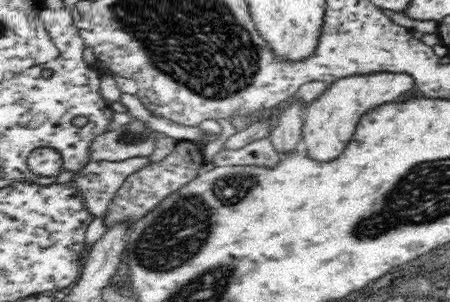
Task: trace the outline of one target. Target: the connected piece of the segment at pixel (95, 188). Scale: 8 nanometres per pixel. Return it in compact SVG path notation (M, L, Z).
M131 157L124 161L90 161L70 181L83 197L90 216L103 217L114 194L126 178L152 163L149 157Z

